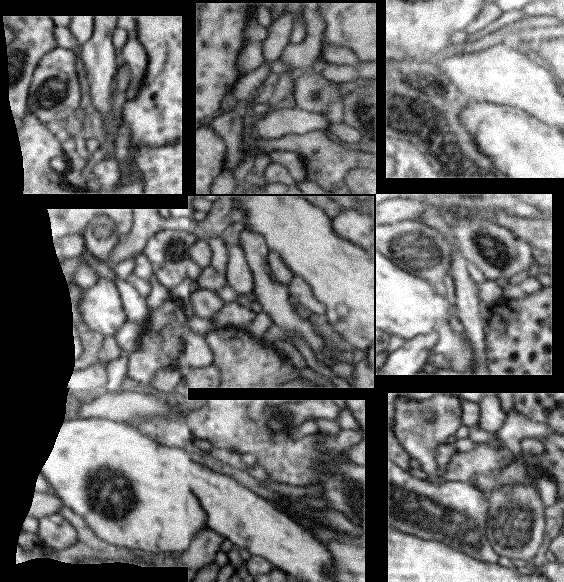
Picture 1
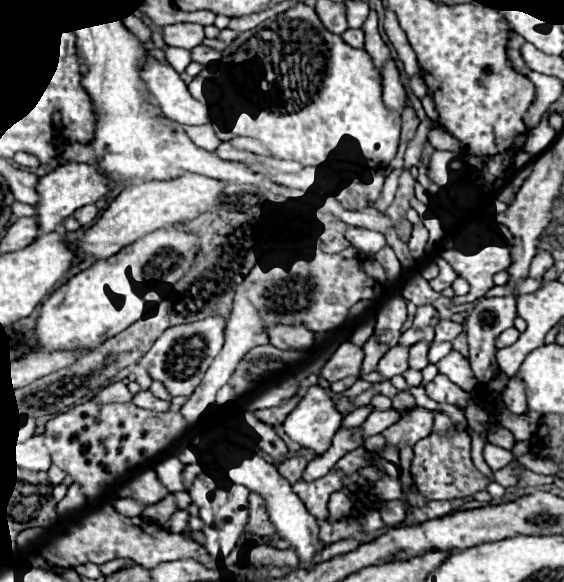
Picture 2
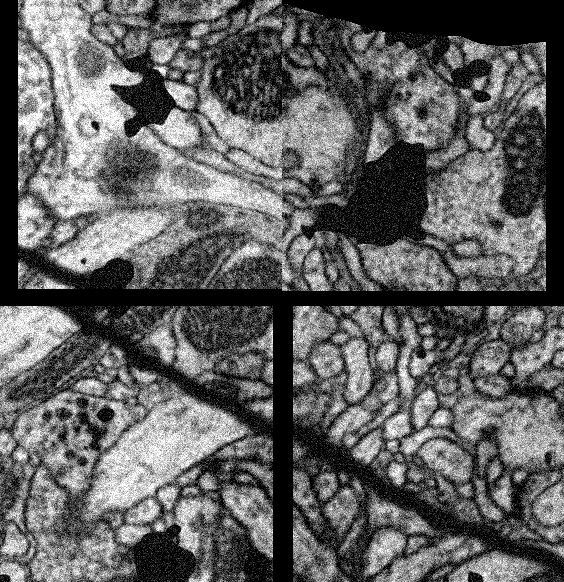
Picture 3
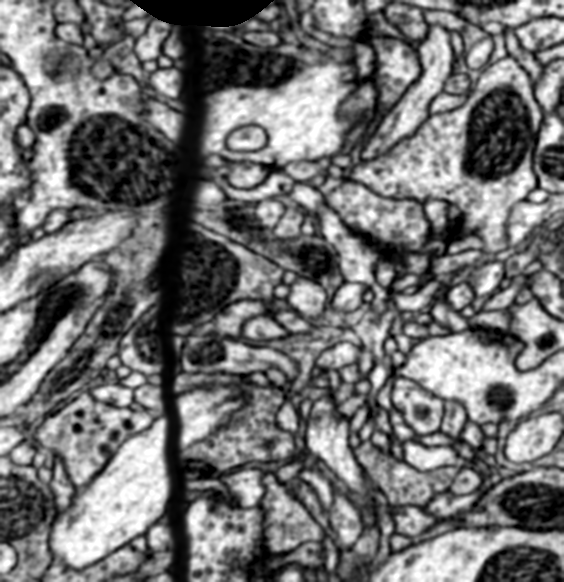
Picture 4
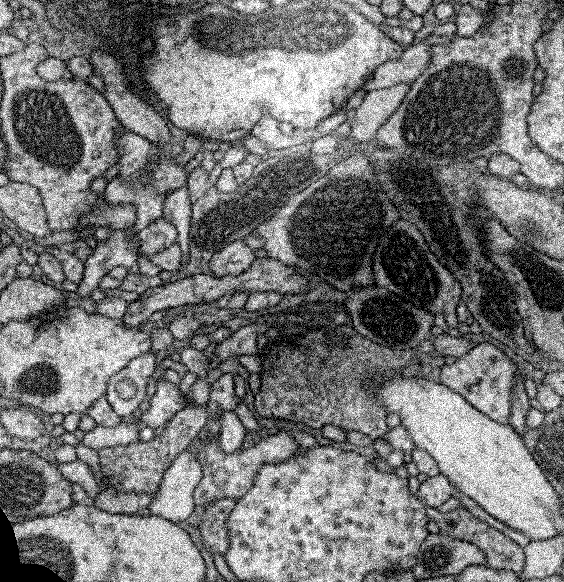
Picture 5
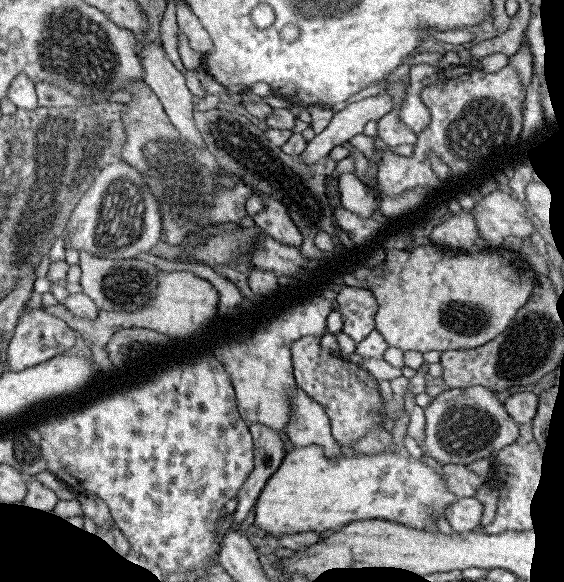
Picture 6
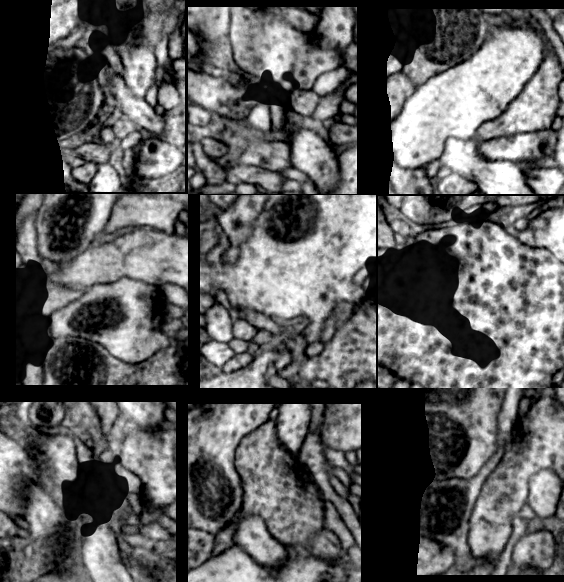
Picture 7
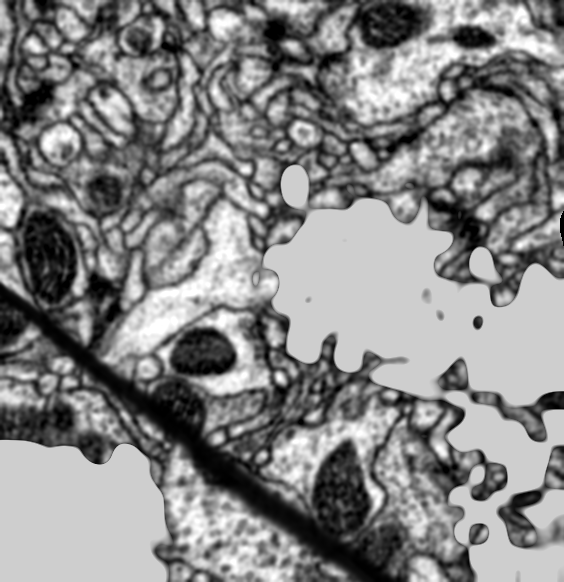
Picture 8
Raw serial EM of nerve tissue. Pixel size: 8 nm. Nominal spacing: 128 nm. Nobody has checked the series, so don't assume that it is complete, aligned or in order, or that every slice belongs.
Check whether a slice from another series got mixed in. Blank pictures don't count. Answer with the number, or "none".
none

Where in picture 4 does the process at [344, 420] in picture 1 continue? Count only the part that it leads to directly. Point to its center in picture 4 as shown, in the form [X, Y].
[289, 471]

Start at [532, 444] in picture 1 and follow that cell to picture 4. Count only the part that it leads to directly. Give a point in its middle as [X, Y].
[162, 538]

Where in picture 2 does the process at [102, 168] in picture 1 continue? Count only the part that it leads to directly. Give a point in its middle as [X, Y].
[544, 261]

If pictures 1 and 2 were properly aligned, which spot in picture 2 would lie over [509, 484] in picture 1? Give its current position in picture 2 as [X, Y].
[142, 553]

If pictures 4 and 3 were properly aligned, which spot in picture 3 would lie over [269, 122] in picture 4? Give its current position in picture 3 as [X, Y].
[309, 145]

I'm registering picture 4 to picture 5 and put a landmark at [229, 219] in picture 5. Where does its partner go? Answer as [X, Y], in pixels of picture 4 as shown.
[295, 251]

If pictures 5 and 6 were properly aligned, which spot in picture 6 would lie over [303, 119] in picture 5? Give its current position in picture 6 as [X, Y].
[226, 81]

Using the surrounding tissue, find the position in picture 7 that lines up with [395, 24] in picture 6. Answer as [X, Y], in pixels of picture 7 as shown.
[339, 248]

